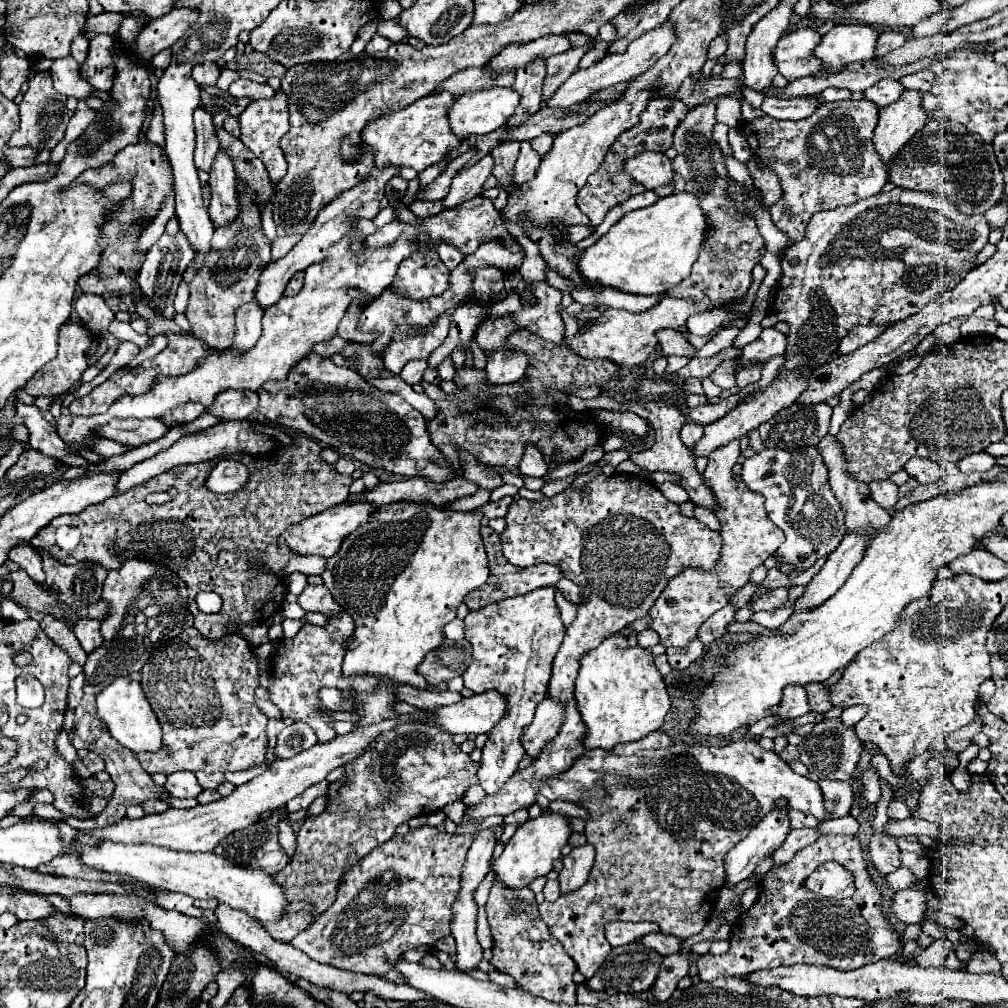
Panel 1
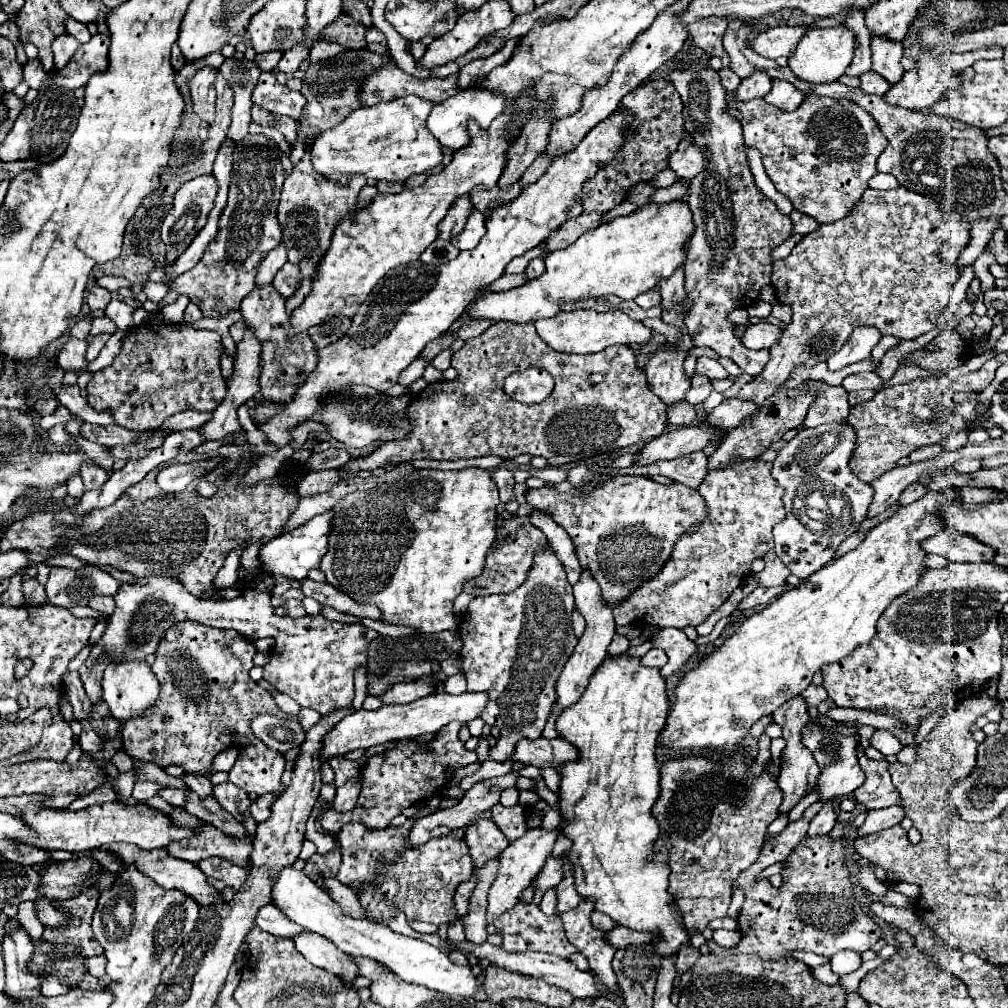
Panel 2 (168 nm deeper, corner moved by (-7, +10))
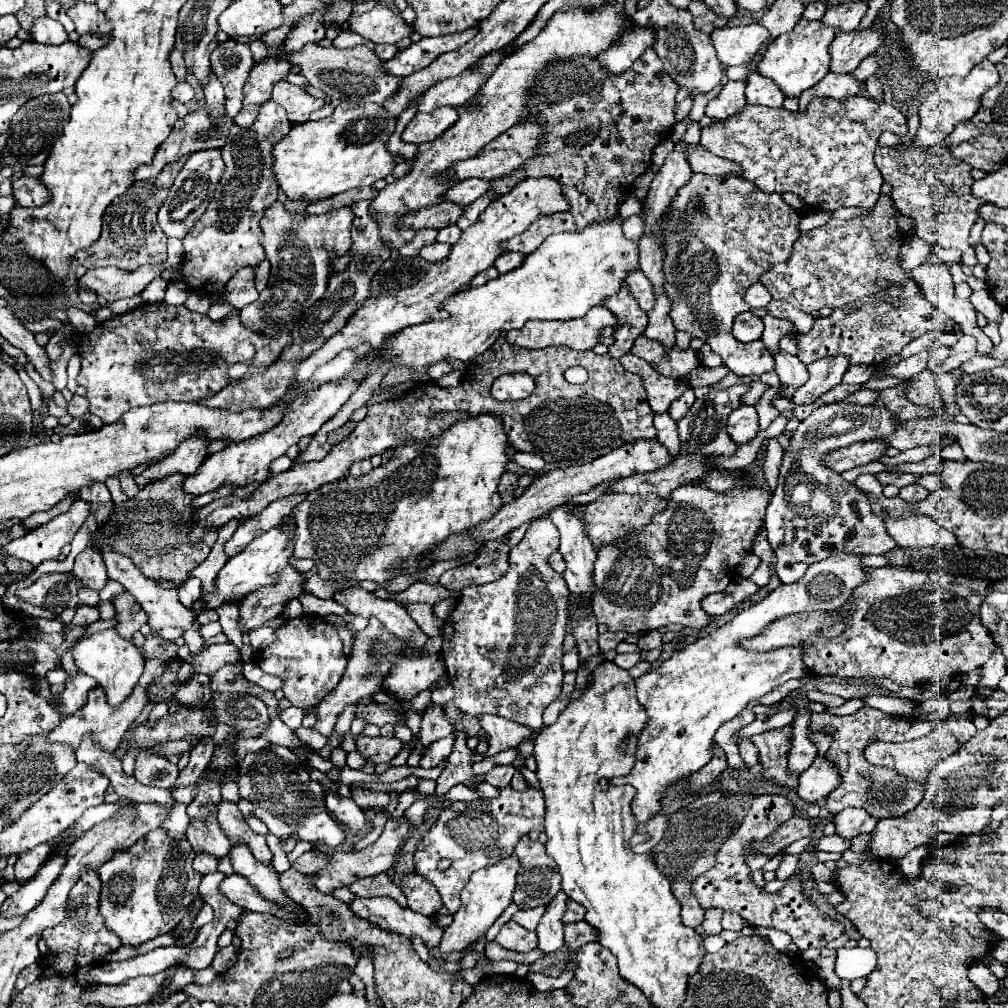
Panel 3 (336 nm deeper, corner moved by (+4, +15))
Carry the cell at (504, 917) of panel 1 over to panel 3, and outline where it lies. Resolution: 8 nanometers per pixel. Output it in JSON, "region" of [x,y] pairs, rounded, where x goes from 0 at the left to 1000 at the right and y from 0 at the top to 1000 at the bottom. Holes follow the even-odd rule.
{"region":[[[510,913],[502,915],[498,919],[498,923],[494,925],[492,937],[496,937],[498,940],[504,940],[504,942],[516,942],[516,944],[526,944],[532,940],[532,935],[534,935],[534,929],[532,925],[524,925],[522,921],[514,919]]]}

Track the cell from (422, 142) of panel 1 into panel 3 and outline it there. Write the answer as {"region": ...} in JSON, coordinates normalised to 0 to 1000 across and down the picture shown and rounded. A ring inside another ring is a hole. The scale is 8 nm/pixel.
{"region":[[[339,101],[325,117],[290,125],[288,133],[270,145],[270,157],[272,157],[270,173],[274,177],[276,187],[284,192],[286,198],[313,200],[349,187],[369,185],[373,179],[389,173],[393,155],[383,151],[383,141],[391,131],[391,125],[393,117],[383,115],[383,109],[377,103],[339,103]]]}

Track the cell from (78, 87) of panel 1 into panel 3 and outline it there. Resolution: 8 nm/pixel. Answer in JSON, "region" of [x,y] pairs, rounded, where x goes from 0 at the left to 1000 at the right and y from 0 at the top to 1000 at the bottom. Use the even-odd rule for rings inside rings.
{"region":[[[48,16],[34,20],[30,34],[32,34],[34,42],[42,42],[42,44],[62,44],[67,40],[67,34],[62,28],[62,24]]]}

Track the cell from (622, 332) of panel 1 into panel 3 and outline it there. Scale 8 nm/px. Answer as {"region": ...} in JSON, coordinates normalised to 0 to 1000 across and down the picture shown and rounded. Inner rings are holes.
{"region":[[[589,304],[585,306],[585,310],[581,310],[577,315],[569,315],[569,317],[560,317],[560,319],[536,319],[536,317],[526,317],[522,319],[516,327],[504,329],[502,331],[502,339],[508,343],[516,343],[516,345],[544,345],[544,343],[565,343],[567,347],[579,348],[587,347],[595,335],[595,327],[599,323],[611,323],[613,317],[609,315],[609,312],[599,306],[599,304]]]}

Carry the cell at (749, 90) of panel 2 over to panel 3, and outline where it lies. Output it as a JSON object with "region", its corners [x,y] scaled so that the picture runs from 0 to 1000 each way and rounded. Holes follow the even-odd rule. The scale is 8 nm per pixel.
{"region":[[[738,79],[732,81],[722,81],[716,91],[704,99],[704,103],[700,105],[700,115],[706,121],[718,121],[724,115],[736,111],[736,107],[740,105],[740,97],[736,95],[736,87],[740,87]]]}

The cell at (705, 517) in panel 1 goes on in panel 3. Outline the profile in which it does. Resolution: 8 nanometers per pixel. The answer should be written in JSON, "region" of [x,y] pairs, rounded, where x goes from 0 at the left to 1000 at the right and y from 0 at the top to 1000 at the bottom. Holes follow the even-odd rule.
{"region":[[[663,409],[651,411],[649,413],[649,423],[653,427],[653,437],[665,446],[665,450],[671,454],[675,448],[675,438],[673,438],[673,429],[671,429],[671,419],[665,415]]]}

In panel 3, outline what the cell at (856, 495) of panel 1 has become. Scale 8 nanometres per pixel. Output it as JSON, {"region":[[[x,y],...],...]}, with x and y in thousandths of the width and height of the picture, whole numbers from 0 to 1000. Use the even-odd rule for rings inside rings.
{"region":[[[770,347],[768,349],[768,357],[770,357],[770,371],[774,375],[774,379],[778,383],[782,383],[776,393],[784,397],[784,393],[788,391],[788,387],[792,387],[800,377],[802,377],[802,367],[800,363],[792,357],[792,353],[782,351],[778,347]]]}

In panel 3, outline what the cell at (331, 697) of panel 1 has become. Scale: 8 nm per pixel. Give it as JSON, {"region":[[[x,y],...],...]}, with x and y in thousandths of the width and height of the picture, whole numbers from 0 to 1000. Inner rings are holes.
{"region":[[[437,649],[419,651],[415,655],[395,651],[391,667],[387,667],[381,673],[379,683],[387,692],[405,696],[419,685],[425,685],[433,677],[437,677],[440,669],[442,669],[442,659]]]}

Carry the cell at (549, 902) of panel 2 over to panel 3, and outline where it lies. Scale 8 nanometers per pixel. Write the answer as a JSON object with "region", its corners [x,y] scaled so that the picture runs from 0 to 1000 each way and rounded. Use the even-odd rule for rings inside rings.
{"region":[[[536,899],[536,901],[530,901],[530,903],[514,903],[508,913],[514,915],[516,919],[520,919],[522,923],[530,925],[532,919],[534,919],[534,913],[538,911],[538,907],[542,905],[542,899]]]}

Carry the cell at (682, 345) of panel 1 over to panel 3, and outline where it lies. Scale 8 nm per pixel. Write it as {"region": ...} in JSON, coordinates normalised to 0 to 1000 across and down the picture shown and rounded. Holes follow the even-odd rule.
{"region":[[[619,280],[609,294],[603,294],[597,300],[597,304],[601,304],[613,315],[613,321],[609,325],[611,339],[603,345],[603,349],[609,355],[617,355],[621,349],[625,349],[631,335],[639,331],[639,325],[643,321],[643,312],[635,308],[633,300],[629,298]]]}

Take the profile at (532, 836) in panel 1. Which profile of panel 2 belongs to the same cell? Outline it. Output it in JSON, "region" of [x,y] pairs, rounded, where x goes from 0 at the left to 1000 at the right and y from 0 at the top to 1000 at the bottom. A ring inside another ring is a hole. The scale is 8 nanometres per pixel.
{"region":[[[531,820],[531,822],[521,824],[519,830],[507,834],[505,840],[497,846],[495,866],[493,866],[493,872],[489,874],[487,882],[485,882],[485,888],[483,888],[483,892],[485,892],[485,916],[489,914],[489,910],[495,910],[499,904],[507,902],[513,896],[517,886],[527,878],[527,874],[539,862],[543,850],[549,846],[549,838],[555,832],[555,828],[557,828],[555,822],[543,824],[539,820]]]}

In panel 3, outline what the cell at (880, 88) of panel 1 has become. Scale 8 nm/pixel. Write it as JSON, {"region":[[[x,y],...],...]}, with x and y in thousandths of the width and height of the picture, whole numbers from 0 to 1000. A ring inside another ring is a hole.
{"region":[[[819,73],[815,81],[812,81],[810,85],[806,85],[804,89],[796,91],[796,95],[792,97],[792,111],[800,111],[800,105],[808,99],[808,97],[827,97],[827,99],[837,99],[841,95],[851,93],[853,89],[853,81],[849,77],[845,77],[845,73],[839,75],[827,75],[827,73]]]}

